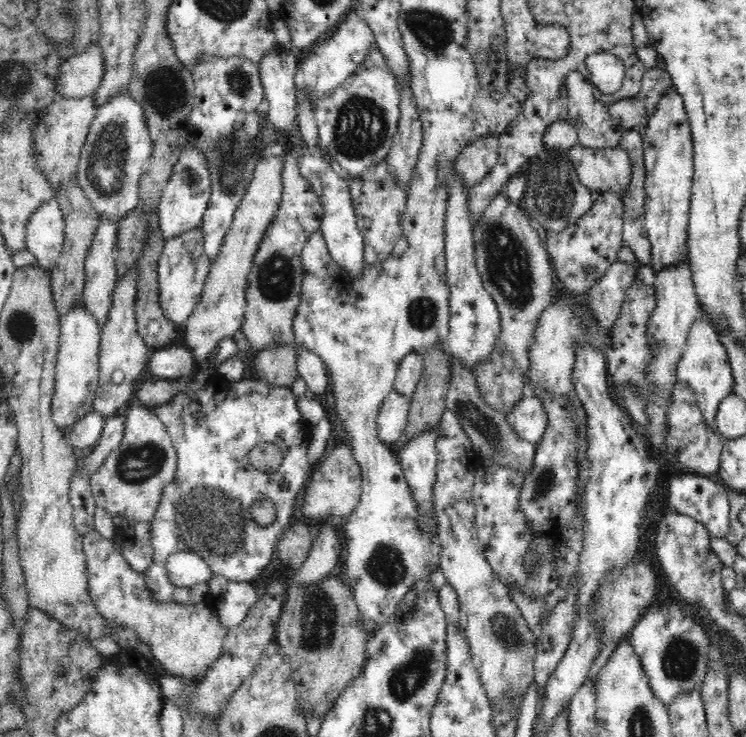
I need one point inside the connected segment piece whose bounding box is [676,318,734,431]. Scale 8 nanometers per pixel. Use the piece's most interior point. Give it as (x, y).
(704, 365)

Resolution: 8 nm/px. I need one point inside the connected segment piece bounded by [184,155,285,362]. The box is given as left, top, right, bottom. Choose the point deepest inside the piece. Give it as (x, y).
(220, 313)

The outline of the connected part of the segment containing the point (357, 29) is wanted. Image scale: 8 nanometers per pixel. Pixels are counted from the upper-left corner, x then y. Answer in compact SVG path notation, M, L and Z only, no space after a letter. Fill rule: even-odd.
M350 10L346 17L336 26L336 31L331 38L320 42L309 50L306 58L300 62L299 82L297 84L297 96L300 104L308 102L312 106L312 98L320 98L333 92L338 86L342 86L345 80L364 62L365 56L377 43L373 30L364 22L355 10Z

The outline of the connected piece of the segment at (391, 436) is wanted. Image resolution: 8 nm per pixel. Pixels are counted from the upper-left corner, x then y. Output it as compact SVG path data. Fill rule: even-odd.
M394 389L384 399L376 418L378 437L384 443L392 446L404 434L410 407L411 399Z

